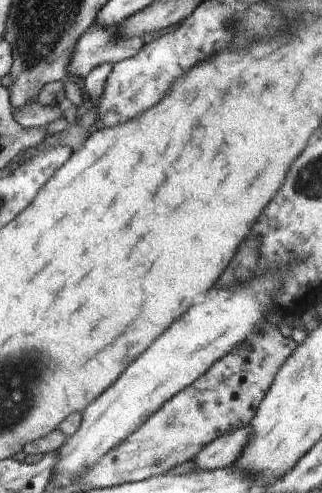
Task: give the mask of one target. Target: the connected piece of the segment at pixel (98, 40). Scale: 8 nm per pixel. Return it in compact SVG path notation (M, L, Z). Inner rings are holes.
M96 21L92 23L76 42L67 73L81 82L98 66L114 65L135 56L143 48L143 43L137 35L123 37L119 26L104 27Z

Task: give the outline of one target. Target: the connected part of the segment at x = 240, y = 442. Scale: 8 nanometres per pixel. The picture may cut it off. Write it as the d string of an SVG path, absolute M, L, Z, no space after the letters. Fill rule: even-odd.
M244 426L227 434L216 438L211 444L208 444L192 461L196 463L197 468L194 471L208 471L211 469L222 469L233 466L242 455L244 448L251 442L251 430Z

